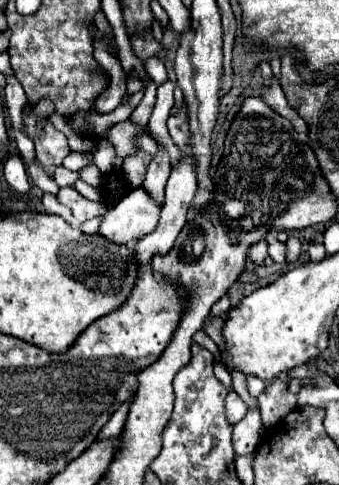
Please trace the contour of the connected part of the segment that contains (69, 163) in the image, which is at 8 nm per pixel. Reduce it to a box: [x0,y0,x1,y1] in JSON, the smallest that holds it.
[62,153,92,171]

